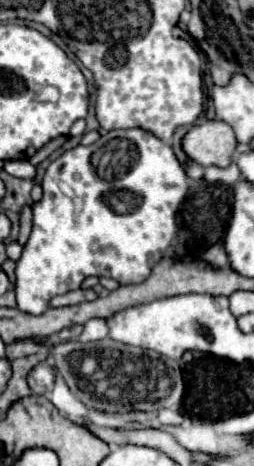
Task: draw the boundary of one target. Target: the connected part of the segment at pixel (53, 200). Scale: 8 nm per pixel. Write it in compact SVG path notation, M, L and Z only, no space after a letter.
M116 129L116 131L110 131L108 135L100 137L96 143L92 145L78 145L70 151L64 151L56 161L50 163L50 167L46 169L44 173L44 179L42 179L42 189L44 189L44 195L40 201L36 201L32 205L32 233L30 233L30 239L28 243L24 245L24 251L22 251L22 257L16 261L16 299L18 299L18 309L24 311L24 313L30 313L30 315L42 315L46 309L48 309L48 303L52 297L56 295L62 295L62 293L68 293L72 289L80 289L82 281L90 275L96 275L96 277L112 277L116 279L120 285L130 285L130 283L142 283L152 267L162 259L162 255L170 249L172 241L176 239L176 233L178 233L178 227L176 227L176 213L178 213L178 207L180 203L184 201L186 197L186 191L188 191L188 177L182 169L182 165L178 163L174 151L170 145L166 145L164 141L160 141L158 137L154 137L152 133L148 131L142 131L142 129Z

